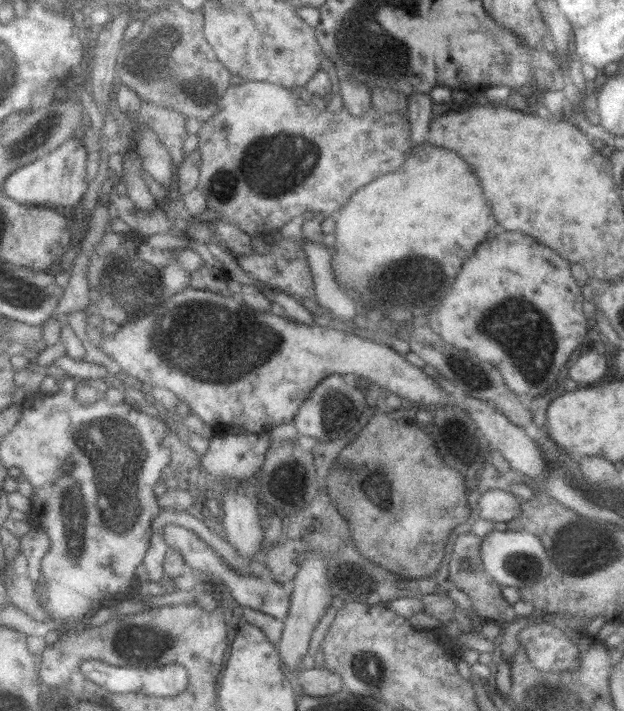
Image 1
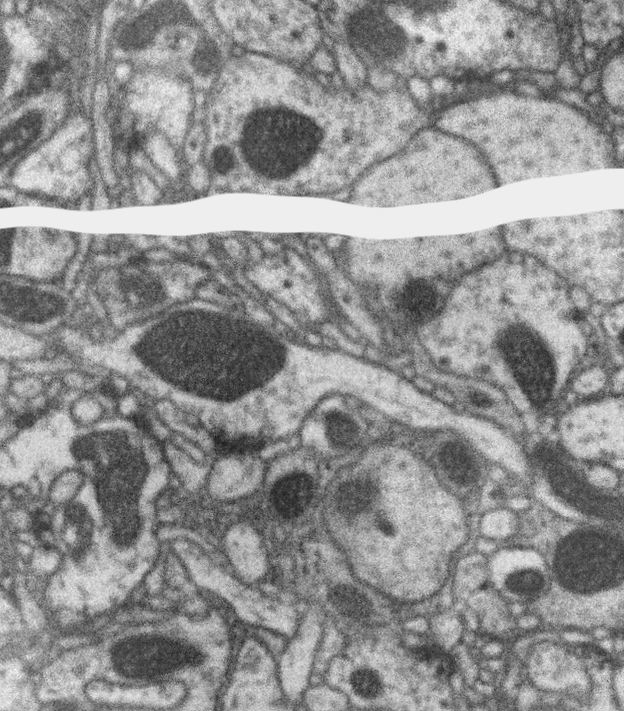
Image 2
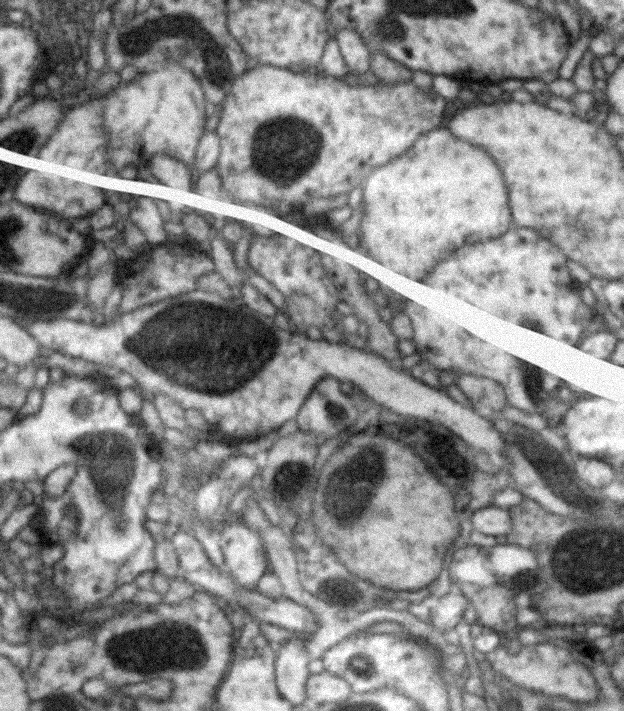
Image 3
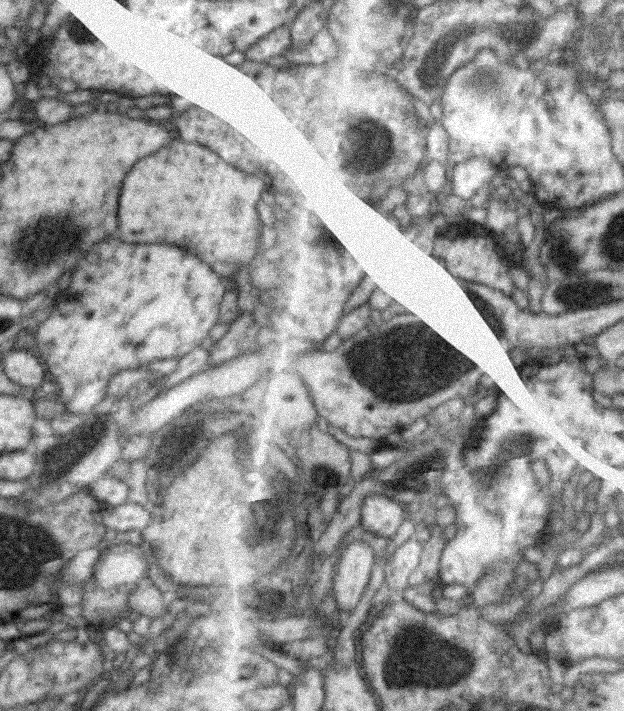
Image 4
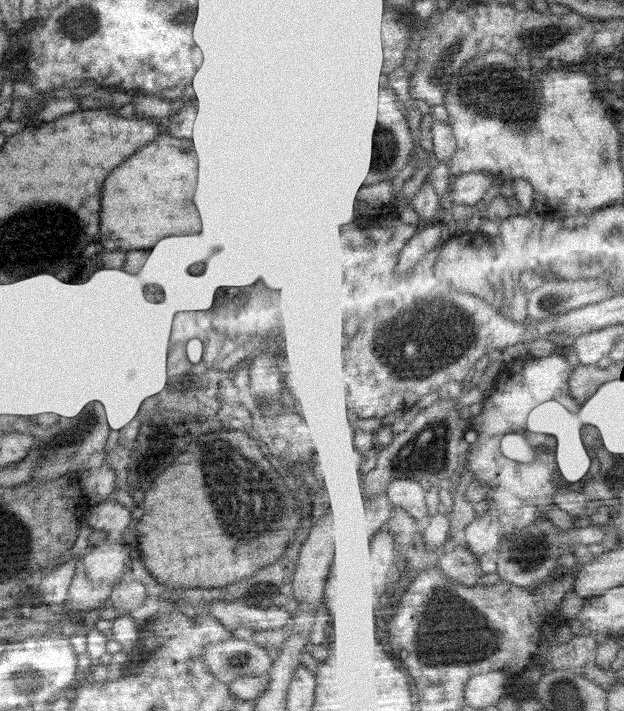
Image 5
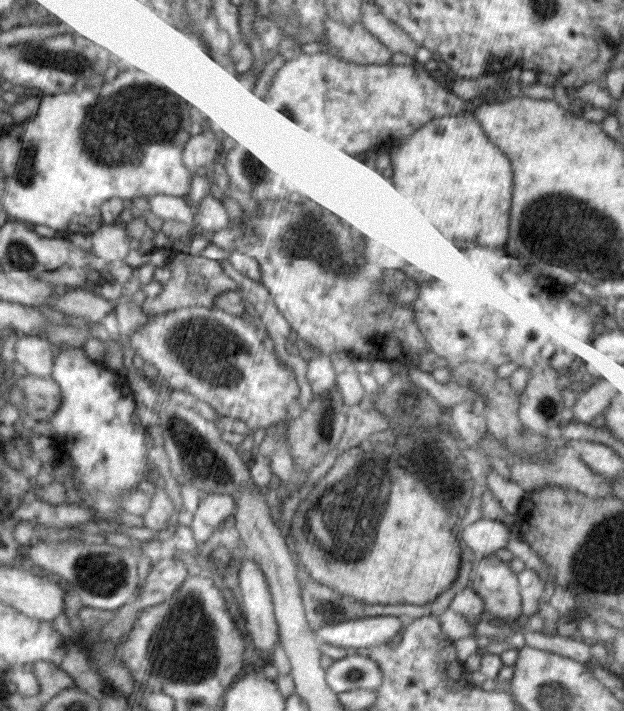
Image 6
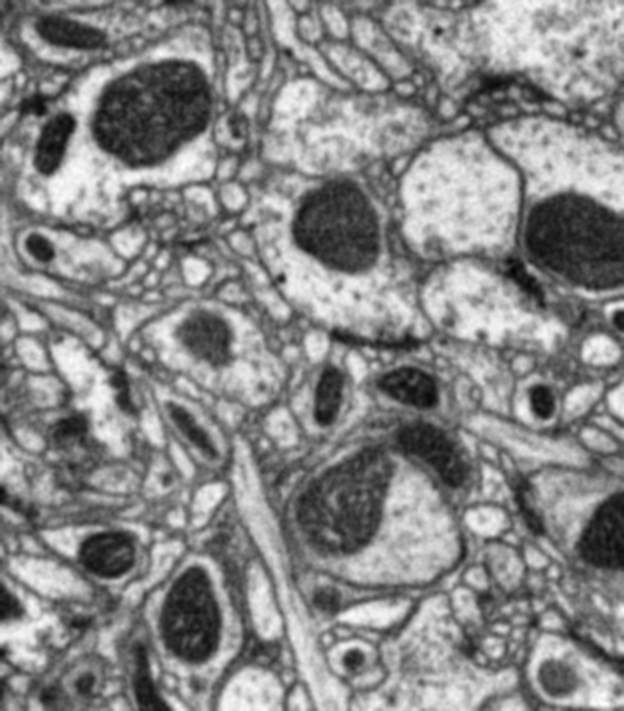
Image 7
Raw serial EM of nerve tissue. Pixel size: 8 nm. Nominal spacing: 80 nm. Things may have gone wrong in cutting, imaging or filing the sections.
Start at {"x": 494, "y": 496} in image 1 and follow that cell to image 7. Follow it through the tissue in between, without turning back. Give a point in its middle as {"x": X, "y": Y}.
{"x": 485, "y": 521}

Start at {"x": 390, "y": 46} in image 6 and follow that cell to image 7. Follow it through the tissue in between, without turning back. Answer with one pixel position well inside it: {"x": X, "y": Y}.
{"x": 367, "y": 36}

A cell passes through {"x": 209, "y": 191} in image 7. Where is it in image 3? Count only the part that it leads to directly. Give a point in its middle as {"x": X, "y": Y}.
{"x": 175, "y": 177}

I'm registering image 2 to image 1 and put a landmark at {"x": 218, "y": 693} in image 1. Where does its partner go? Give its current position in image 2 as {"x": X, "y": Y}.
{"x": 219, "y": 708}

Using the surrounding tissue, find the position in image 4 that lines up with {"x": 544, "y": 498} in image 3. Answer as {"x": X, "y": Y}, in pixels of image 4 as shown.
{"x": 66, "y": 495}

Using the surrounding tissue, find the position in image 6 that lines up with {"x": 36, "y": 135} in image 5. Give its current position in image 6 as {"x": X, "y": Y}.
{"x": 577, "y": 124}

